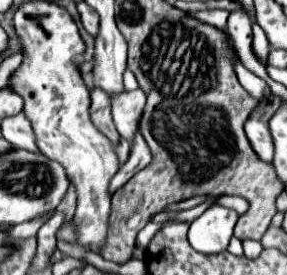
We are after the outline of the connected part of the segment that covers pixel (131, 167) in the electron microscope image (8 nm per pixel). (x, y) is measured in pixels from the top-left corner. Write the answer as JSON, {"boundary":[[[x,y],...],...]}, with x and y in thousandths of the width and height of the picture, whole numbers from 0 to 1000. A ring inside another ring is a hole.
{"boundary":[[[474,476],[467,513],[460,513],[460,556],[453,556],[453,578],[425,600],[425,615],[411,622],[411,636],[390,651],[383,702],[411,695],[411,687],[418,687],[446,651],[460,651],[488,615],[502,615],[509,600],[523,600],[523,585],[530,585],[523,535],[516,535],[509,505],[495,498],[495,484]]]}

